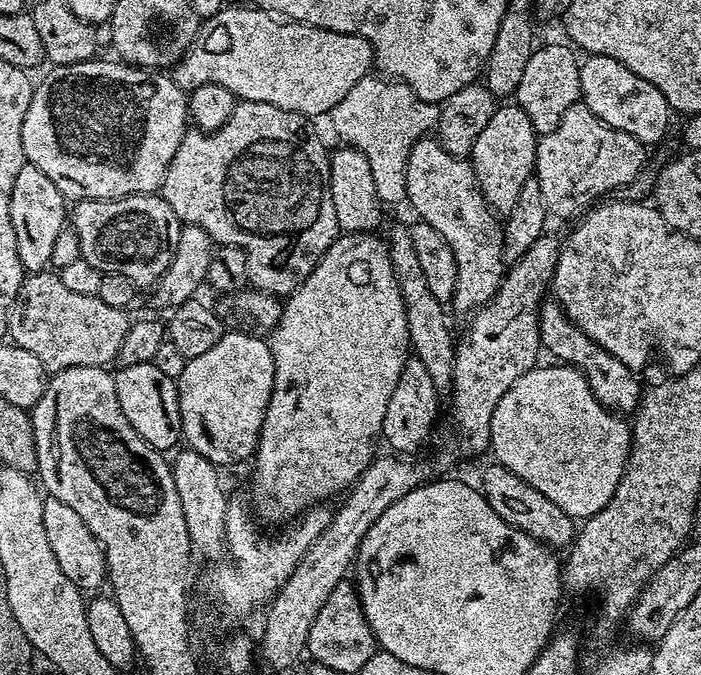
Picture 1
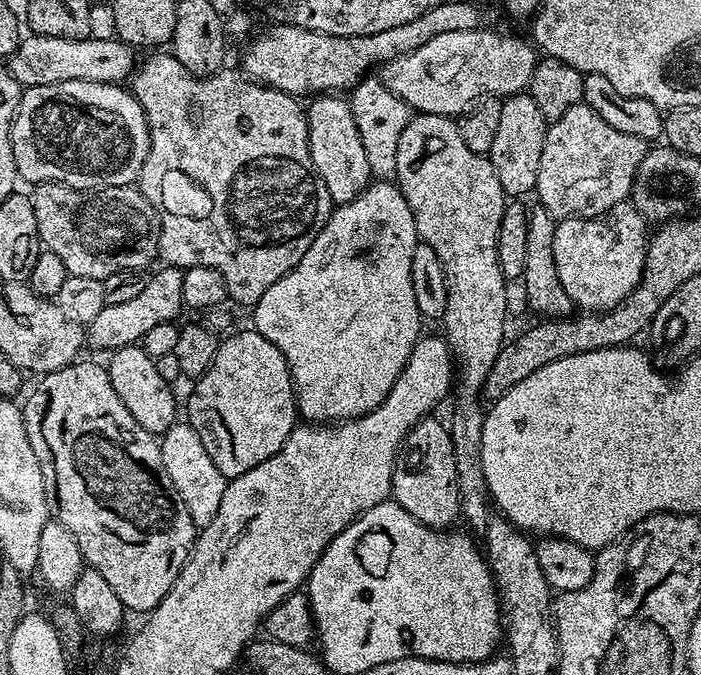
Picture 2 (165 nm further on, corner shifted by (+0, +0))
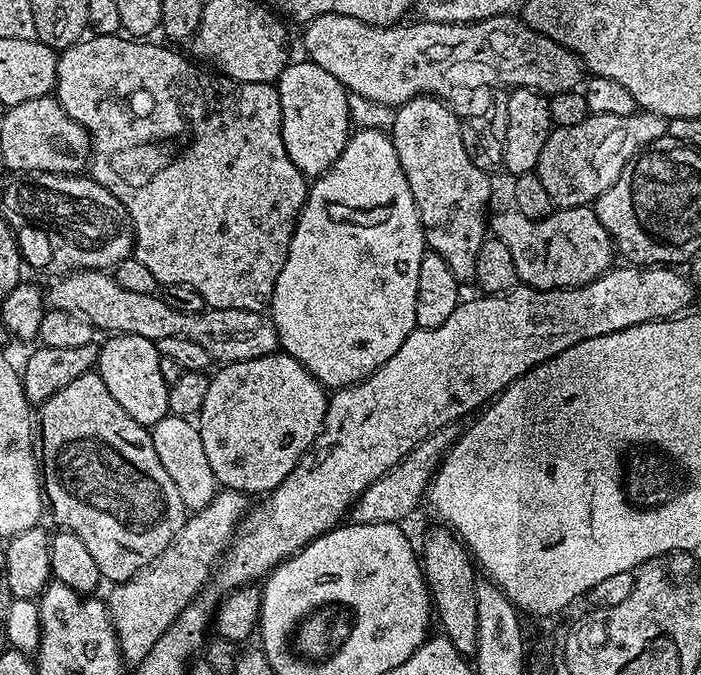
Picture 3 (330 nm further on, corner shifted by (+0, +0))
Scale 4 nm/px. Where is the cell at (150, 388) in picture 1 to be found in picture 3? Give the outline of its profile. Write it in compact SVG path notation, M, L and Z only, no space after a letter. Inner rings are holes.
M112 334L108 341L100 344L98 375L106 382L106 390L114 394L114 402L134 418L134 422L151 426L166 416L168 411L168 386L162 378L162 370L158 367L160 352L156 349L155 340L147 340L141 336L125 336Z

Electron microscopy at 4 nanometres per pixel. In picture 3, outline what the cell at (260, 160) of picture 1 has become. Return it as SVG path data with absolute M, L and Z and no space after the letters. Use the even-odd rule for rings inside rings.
M92 34L63 49L56 61L56 101L62 106L62 110L66 110L66 114L70 114L70 118L74 118L74 122L87 130L90 137L91 179L98 181L106 190L110 190L110 194L114 194L114 198L118 198L118 202L122 202L128 212L128 219L132 221L134 258L142 262L142 266L146 266L150 274L154 274L157 285L190 286L195 292L202 294L205 305L210 308L264 312L272 303L274 286L278 282L278 274L282 274L292 236L296 233L296 219L304 208L310 187L309 181L286 154L286 146L282 142L282 102L278 98L276 85L231 80L229 76L219 75L191 59L188 61L172 48L148 43L152 42L141 42L124 34Z

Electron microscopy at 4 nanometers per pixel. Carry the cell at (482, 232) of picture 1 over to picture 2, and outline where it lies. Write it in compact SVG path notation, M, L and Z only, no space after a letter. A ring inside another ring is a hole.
M425 112L413 115L406 130L402 130L402 138L398 138L398 166L394 180L410 206L410 214L414 214L417 237L428 244L430 250L434 250L434 254L438 254L438 262L442 262L444 267L448 297L442 325L444 324L445 330L448 331L446 339L456 363L454 368L456 417L450 420L450 431L454 442L460 514L463 523L468 523L467 527L473 533L483 534L493 513L482 470L482 426L486 408L481 400L486 374L490 374L494 358L498 358L500 349L506 343L504 323L508 320L508 292L504 289L506 281L502 274L502 266L498 262L498 230L502 226L506 197L502 190L502 182L498 182L498 174L494 174L491 159L485 153L475 152L470 150L470 146L466 146L459 123L451 116Z

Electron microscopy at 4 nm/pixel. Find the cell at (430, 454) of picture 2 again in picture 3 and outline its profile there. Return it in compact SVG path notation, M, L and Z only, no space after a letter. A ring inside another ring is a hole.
M451 530L440 531L444 532L430 533L424 540L424 552L422 548L422 571L424 579L428 581L430 604L435 615L436 612L440 615L443 635L454 642L454 650L458 650L462 657L472 658L476 655L478 638L478 614L474 598L478 583L477 569L468 550L460 543L460 537Z

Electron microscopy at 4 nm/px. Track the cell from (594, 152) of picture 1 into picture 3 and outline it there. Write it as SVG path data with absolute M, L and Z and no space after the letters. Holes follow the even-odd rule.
M643 110L629 116L590 114L574 126L553 127L536 163L536 177L542 186L546 186L546 194L550 194L557 209L583 208L610 190L610 186L614 186L618 174L622 174L626 162L630 162L632 156L641 148L665 139L667 131L667 119Z

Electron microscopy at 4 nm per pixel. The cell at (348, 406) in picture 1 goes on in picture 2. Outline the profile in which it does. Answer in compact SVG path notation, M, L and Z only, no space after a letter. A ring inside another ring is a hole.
M373 182L368 189L358 198L350 202L333 207L332 217L322 226L318 238L310 242L310 250L302 254L302 262L294 266L262 298L254 305L256 312L252 316L255 331L262 334L274 346L278 346L280 353L286 358L288 369L292 375L292 389L296 392L296 410L305 421L308 422L343 422L353 420L359 416L365 416L370 410L374 410L390 394L394 382L402 374L402 370L408 365L410 354L414 350L416 341L422 335L422 317L418 310L418 302L414 302L414 282L410 278L410 261L414 259L414 246L418 242L416 227L414 226L414 214L410 214L410 206L406 198L400 193L399 187L392 182Z

